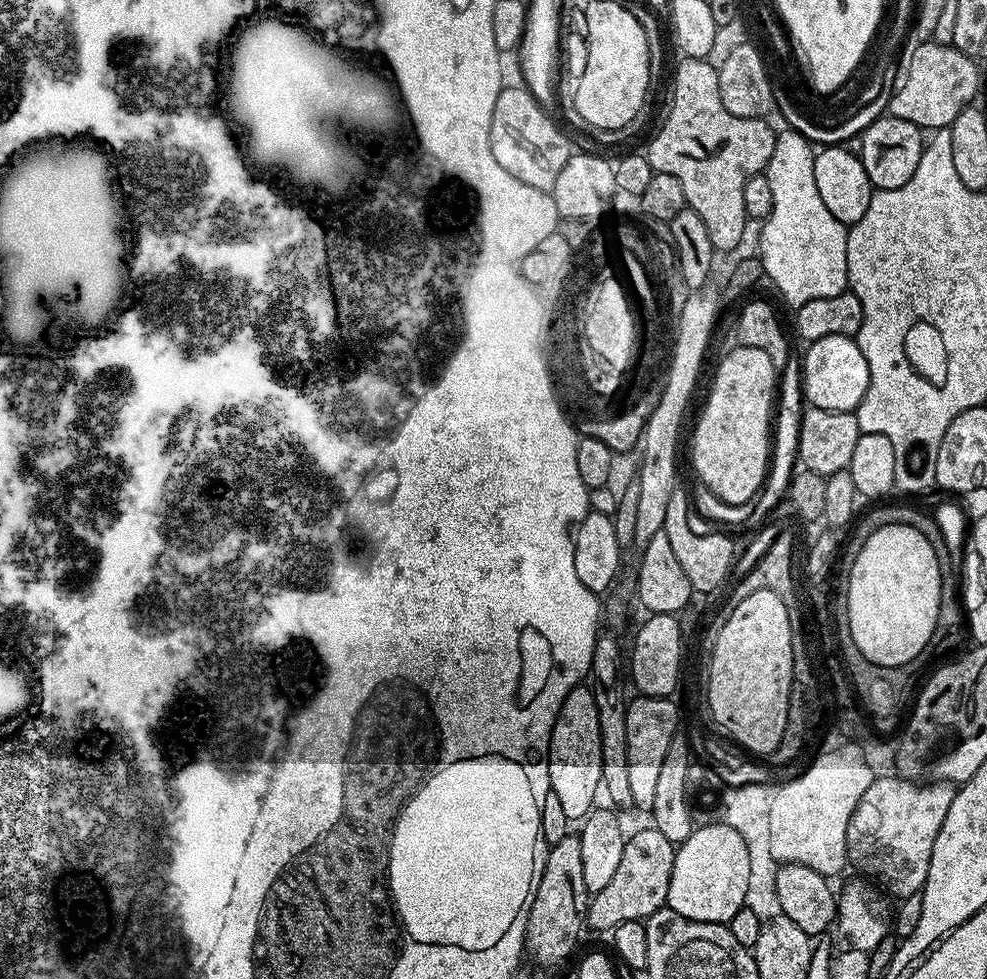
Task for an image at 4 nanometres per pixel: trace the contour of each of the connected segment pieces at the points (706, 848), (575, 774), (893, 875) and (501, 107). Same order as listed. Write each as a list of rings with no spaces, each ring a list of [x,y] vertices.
[[[725,822],[693,827],[690,838],[686,838],[686,842],[679,844],[676,850],[674,874],[670,874],[667,907],[682,914],[682,918],[727,925],[734,918],[734,914],[738,914],[738,910],[745,907],[744,899],[750,873],[749,853],[741,834]]]
[[[577,686],[562,702],[552,737],[548,743],[548,788],[558,794],[558,803],[569,822],[583,821],[602,792],[602,737],[599,733],[598,705],[591,687]]]
[[[899,775],[873,779],[862,794],[846,830],[848,864],[875,882],[889,897],[917,895],[926,882],[934,838],[946,822],[956,788],[947,782],[913,782]]]
[[[517,86],[517,88],[501,87],[498,102],[494,102],[490,142],[498,162],[507,172],[514,174],[520,180],[524,180],[530,186],[551,190],[556,185],[558,174],[562,174],[566,162],[574,155],[574,148],[572,148],[571,142],[564,137],[563,130],[544,112],[547,111],[536,101],[527,88],[523,86]]]

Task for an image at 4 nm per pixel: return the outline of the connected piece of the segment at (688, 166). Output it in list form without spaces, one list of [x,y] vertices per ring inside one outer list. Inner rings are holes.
[[[684,58],[676,68],[676,81],[672,84],[672,109],[660,128],[660,133],[646,149],[646,155],[653,172],[674,174],[678,182],[682,182],[682,194],[685,205],[702,218],[706,226],[706,234],[710,234],[710,242],[715,251],[735,252],[744,240],[744,227],[750,224],[746,214],[746,206],[742,206],[742,186],[751,176],[761,175],[770,162],[770,154],[774,154],[776,132],[767,123],[767,119],[751,116],[742,118],[730,114],[726,106],[722,106],[722,94],[718,86],[720,73],[715,63],[704,58]]]

